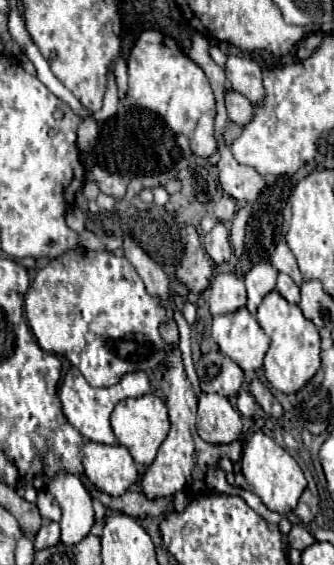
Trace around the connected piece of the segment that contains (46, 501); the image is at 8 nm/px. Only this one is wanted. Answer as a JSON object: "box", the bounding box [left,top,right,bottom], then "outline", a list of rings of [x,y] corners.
{"box":[37,490,61,522],"outline":[[[41,490],[37,496],[37,506],[42,518],[49,521],[59,522],[61,519],[61,508],[55,500],[55,496],[49,490]]]}

